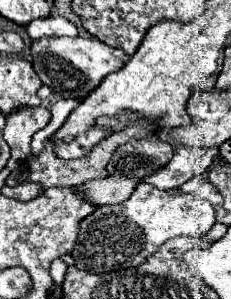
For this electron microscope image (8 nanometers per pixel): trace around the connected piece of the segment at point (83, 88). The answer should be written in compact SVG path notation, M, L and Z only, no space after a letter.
M81 36L35 40L31 46L31 56L33 68L41 82L61 98L85 98L101 84L107 74L119 70L129 58L125 52L121 52L121 48L111 48L107 44L101 44L99 40Z

